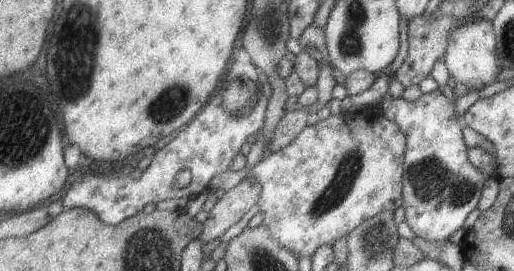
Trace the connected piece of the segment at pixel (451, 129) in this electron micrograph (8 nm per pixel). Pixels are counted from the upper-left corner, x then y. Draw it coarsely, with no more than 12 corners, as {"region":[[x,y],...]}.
{"region":[[438,89],[379,103],[405,136],[404,221],[445,240],[486,175]]}

